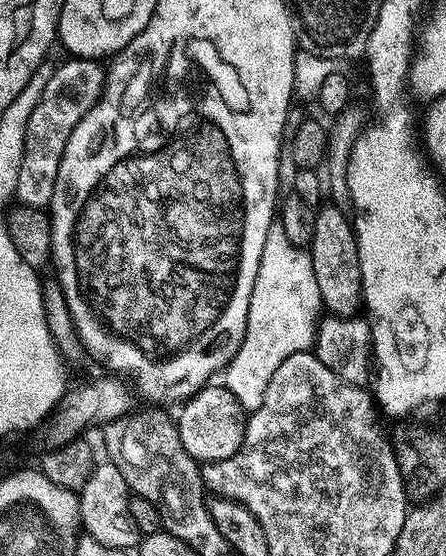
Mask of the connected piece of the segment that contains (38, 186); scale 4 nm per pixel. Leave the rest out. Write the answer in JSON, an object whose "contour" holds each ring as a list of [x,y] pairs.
{"contour":[[[92,58],[65,59],[67,62],[55,65],[52,80],[40,96],[36,109],[28,120],[28,132],[24,136],[24,160],[20,160],[20,180],[16,180],[16,198],[23,206],[33,208],[49,207],[56,188],[56,176],[60,172],[60,162],[68,144],[68,138],[88,116],[88,112],[102,98],[106,89],[107,67]]]}

